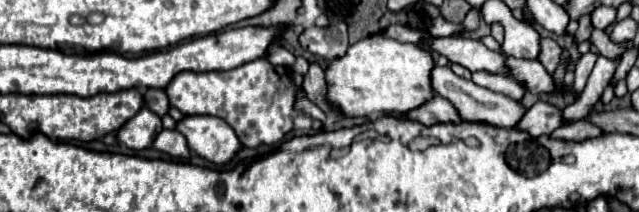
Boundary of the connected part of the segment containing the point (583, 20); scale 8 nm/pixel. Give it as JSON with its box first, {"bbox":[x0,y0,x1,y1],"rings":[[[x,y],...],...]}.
{"bbox":[575,16,593,44],"rings":[[[581,16],[579,20],[579,28],[577,28],[577,32],[575,32],[575,42],[579,44],[579,42],[583,42],[583,40],[589,40],[591,38],[591,32],[593,32],[593,24],[591,24],[591,16]]]}

